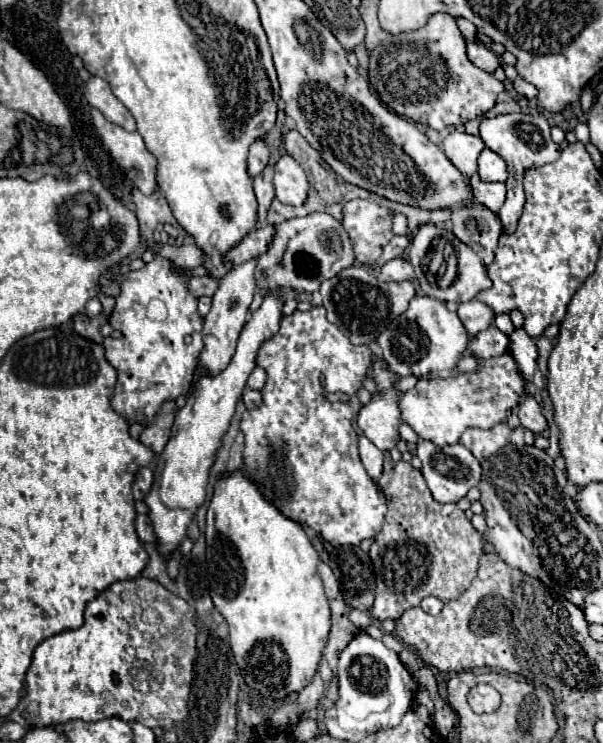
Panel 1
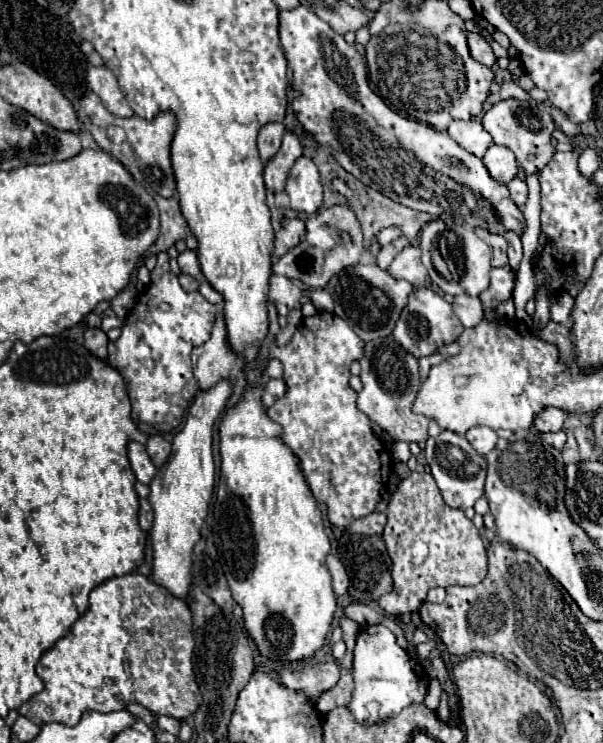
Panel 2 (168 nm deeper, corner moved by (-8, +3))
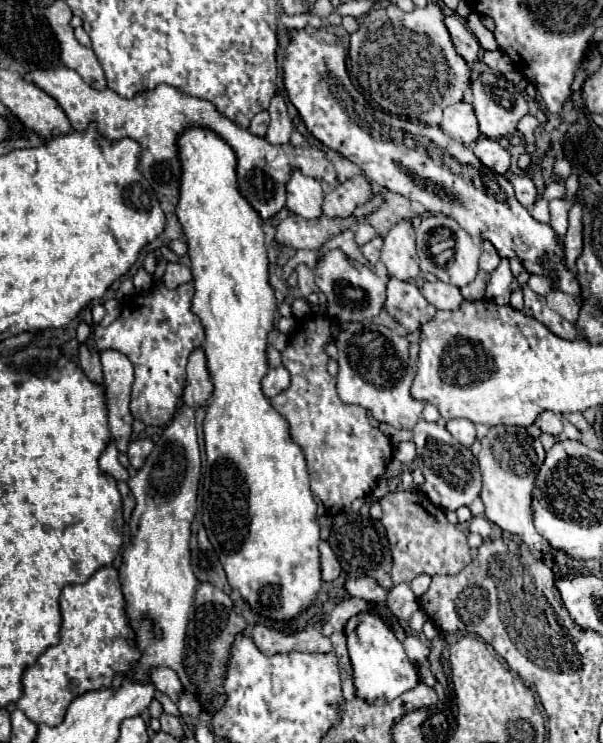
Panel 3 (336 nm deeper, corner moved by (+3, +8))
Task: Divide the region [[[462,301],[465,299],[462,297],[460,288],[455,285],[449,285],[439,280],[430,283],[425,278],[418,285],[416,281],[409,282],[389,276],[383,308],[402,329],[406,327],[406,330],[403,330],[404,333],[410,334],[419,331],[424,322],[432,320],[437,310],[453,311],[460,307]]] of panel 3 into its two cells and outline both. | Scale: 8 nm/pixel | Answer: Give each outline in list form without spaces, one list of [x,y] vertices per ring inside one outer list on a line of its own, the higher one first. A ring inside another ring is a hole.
[[[389,276],[386,284],[386,299],[383,308],[400,327],[406,327],[404,333],[419,331],[424,322],[435,317],[434,305],[423,297],[420,285],[416,281],[404,281]]]
[[[425,278],[419,283],[423,297],[427,299],[436,310],[453,311],[460,307],[462,301],[462,293],[459,287],[449,285],[437,280],[435,283],[428,282]]]

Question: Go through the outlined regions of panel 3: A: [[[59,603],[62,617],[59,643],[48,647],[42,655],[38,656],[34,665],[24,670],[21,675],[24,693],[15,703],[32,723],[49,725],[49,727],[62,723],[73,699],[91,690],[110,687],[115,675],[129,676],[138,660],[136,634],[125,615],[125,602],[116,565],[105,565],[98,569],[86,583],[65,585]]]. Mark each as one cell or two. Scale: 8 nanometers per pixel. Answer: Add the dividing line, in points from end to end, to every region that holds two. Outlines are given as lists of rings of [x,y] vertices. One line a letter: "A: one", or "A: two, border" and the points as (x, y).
A: one

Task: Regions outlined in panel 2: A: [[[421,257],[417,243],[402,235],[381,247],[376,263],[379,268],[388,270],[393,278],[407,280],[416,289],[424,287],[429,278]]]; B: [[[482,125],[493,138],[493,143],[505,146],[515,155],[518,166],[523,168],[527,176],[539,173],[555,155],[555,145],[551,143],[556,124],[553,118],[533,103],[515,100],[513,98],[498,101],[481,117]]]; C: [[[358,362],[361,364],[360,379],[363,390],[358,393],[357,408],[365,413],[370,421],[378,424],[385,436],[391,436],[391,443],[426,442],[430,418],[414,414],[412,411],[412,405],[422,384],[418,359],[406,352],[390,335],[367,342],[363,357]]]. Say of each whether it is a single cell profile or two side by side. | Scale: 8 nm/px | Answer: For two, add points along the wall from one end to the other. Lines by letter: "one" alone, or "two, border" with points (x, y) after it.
A: two, border (412, 243), (407, 245), (392, 260), (388, 269)
B: one
C: one

